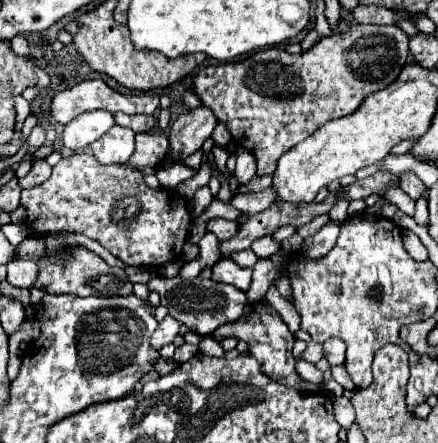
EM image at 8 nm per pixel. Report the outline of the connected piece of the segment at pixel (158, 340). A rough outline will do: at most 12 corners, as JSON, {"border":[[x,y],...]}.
{"border":[[171,316],[159,322],[151,346],[161,350],[179,332],[179,322]]}

